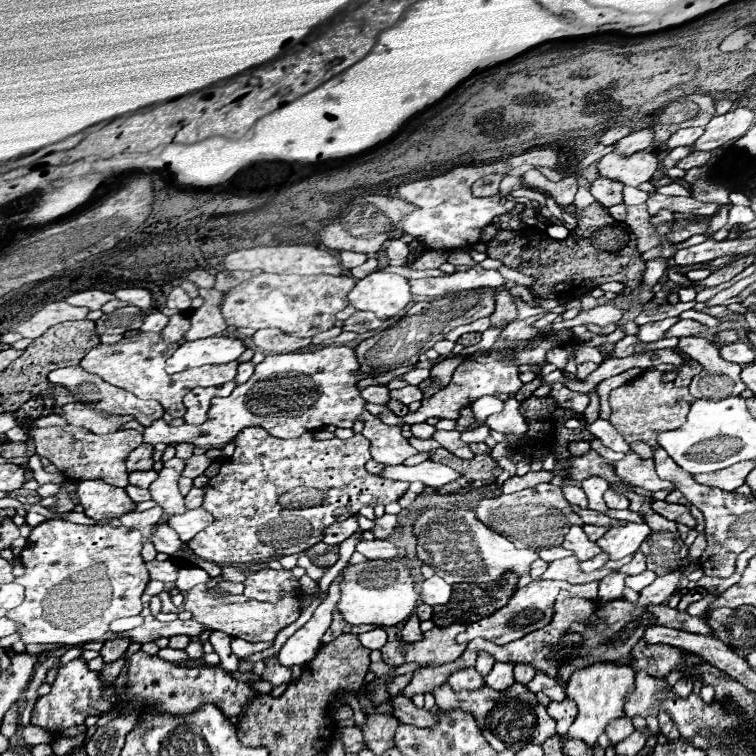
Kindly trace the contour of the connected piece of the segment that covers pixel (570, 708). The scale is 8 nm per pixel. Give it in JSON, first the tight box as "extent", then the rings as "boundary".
{"extent":[547,698,577,736],"boundary":[[[565,698],[563,702],[551,702],[547,706],[547,712],[557,722],[557,734],[567,736],[567,730],[577,716],[577,704],[571,698]]]}

